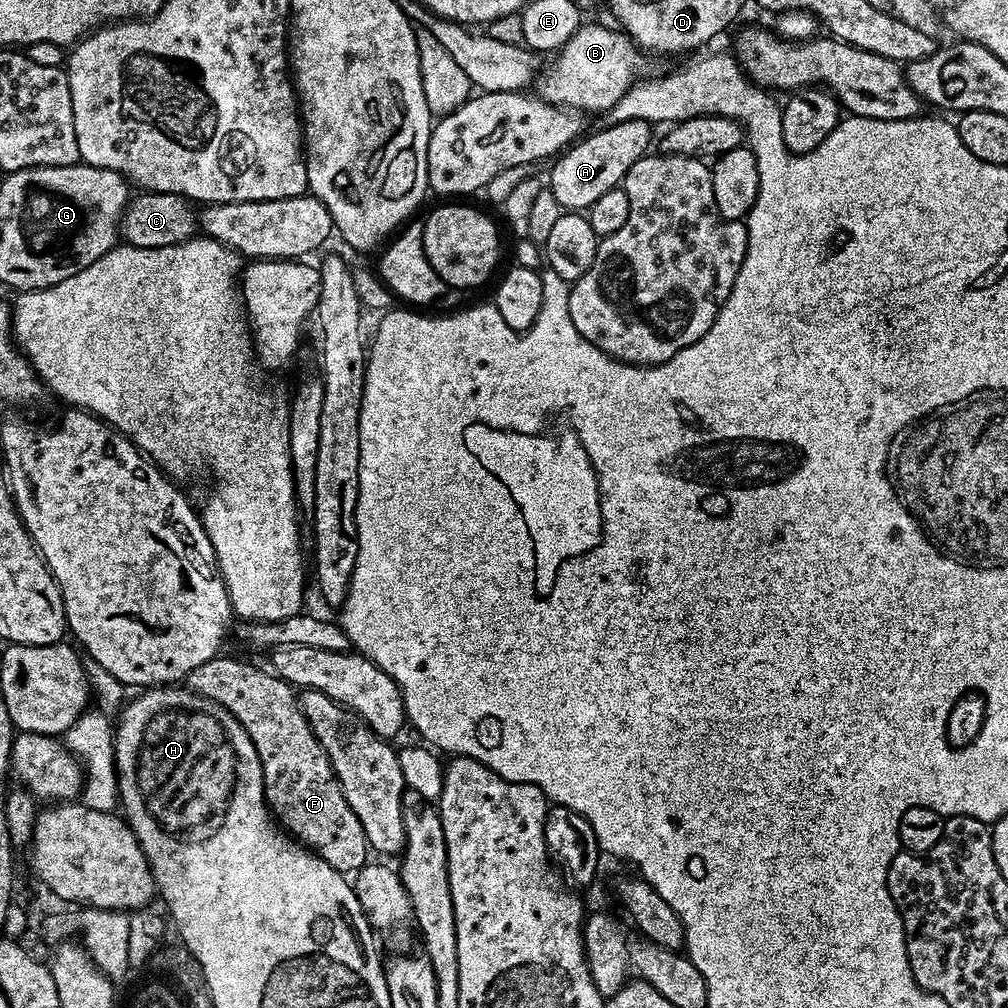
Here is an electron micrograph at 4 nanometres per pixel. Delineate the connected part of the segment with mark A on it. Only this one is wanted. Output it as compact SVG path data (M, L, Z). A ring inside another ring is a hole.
M617 120L601 132L585 135L555 157L550 189L564 210L586 210L606 190L617 187L624 176L649 151L653 125L647 120Z

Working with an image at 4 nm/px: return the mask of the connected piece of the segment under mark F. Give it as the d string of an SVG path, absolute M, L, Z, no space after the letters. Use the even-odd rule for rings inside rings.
M221 654L210 662L202 662L202 666L197 666L195 670L190 670L186 684L192 691L230 710L246 734L250 734L262 762L264 797L280 827L305 848L321 856L334 870L345 874L355 873L364 867L370 856L362 822L358 822L358 814L350 810L350 802L346 802L346 794L342 794L342 786L330 766L330 758L326 758L326 750L322 750L318 738L314 738L314 730L310 730L310 722L306 722L302 714L297 689L275 672L264 668Z

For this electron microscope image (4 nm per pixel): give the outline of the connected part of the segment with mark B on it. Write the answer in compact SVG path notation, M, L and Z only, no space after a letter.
M588 23L581 26L570 38L570 42L562 45L549 59L553 60L549 64L547 61L538 80L539 99L560 108L577 108L585 114L607 113L620 101L622 94L645 79L648 60L644 56L647 55L631 36L612 28Z

